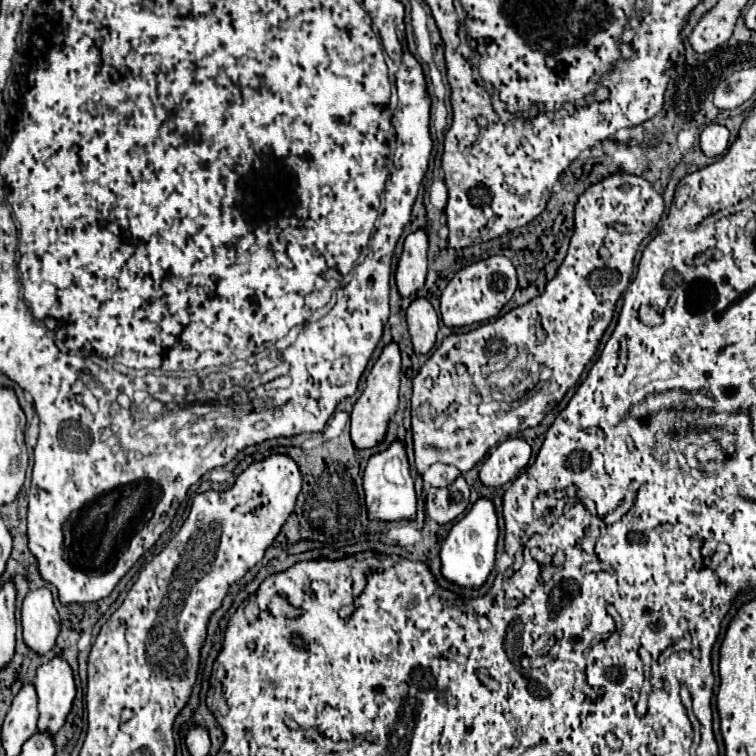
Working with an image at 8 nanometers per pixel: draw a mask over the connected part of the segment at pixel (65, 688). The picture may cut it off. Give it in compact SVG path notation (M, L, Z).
M54 656L38 668L34 686L40 698L38 730L56 734L62 728L76 698L76 682L70 664L64 658Z

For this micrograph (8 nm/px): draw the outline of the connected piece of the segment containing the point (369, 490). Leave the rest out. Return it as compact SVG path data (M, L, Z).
M398 440L392 442L388 450L374 454L368 460L368 466L364 472L364 494L366 494L366 508L368 508L370 520L396 522L396 520L414 520L416 518L416 492L414 492L410 464L408 464L402 442L398 442Z

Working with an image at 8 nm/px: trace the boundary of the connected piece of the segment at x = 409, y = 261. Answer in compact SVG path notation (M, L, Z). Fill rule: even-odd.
M424 230L412 232L404 242L404 252L396 268L396 286L402 298L414 296L426 282L428 236Z

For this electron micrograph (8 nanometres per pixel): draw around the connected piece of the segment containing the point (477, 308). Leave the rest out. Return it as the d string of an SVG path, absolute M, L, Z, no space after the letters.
M490 256L488 260L480 260L464 270L460 270L444 288L440 296L440 316L442 322L450 328L472 326L490 318L496 318L506 302L512 300L518 288L516 268L504 256Z

